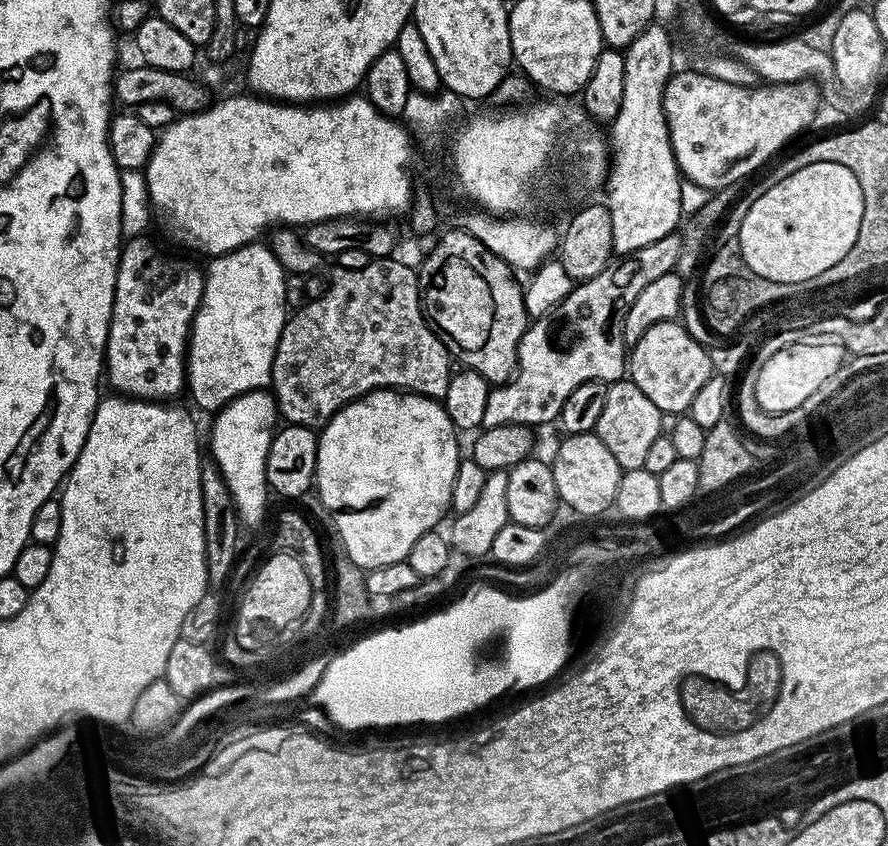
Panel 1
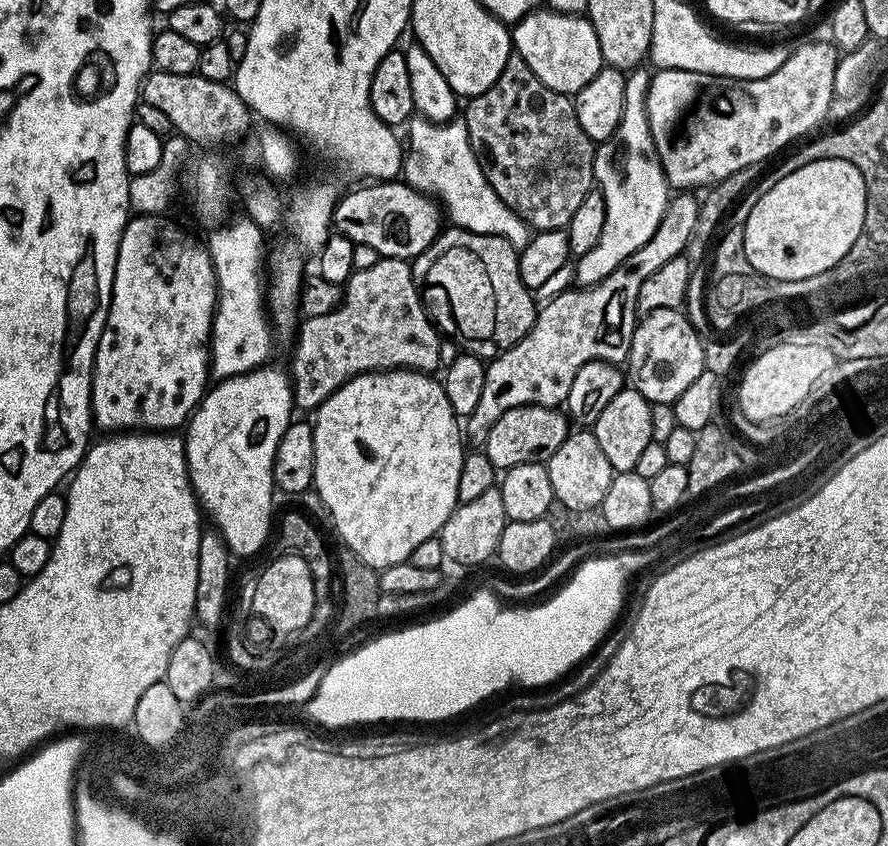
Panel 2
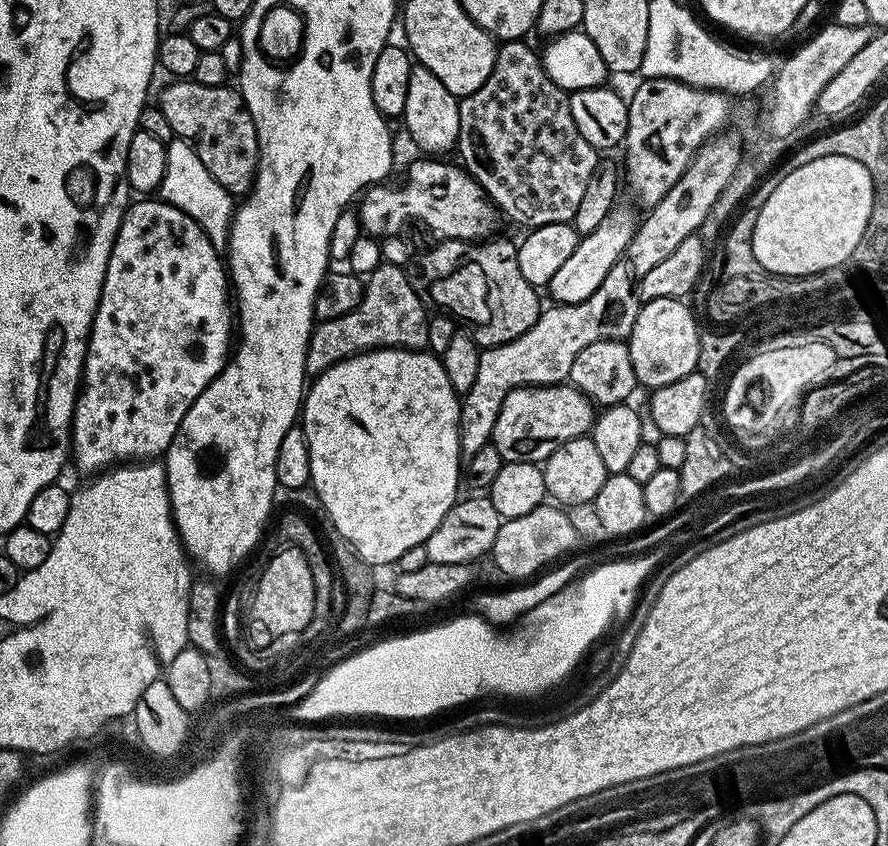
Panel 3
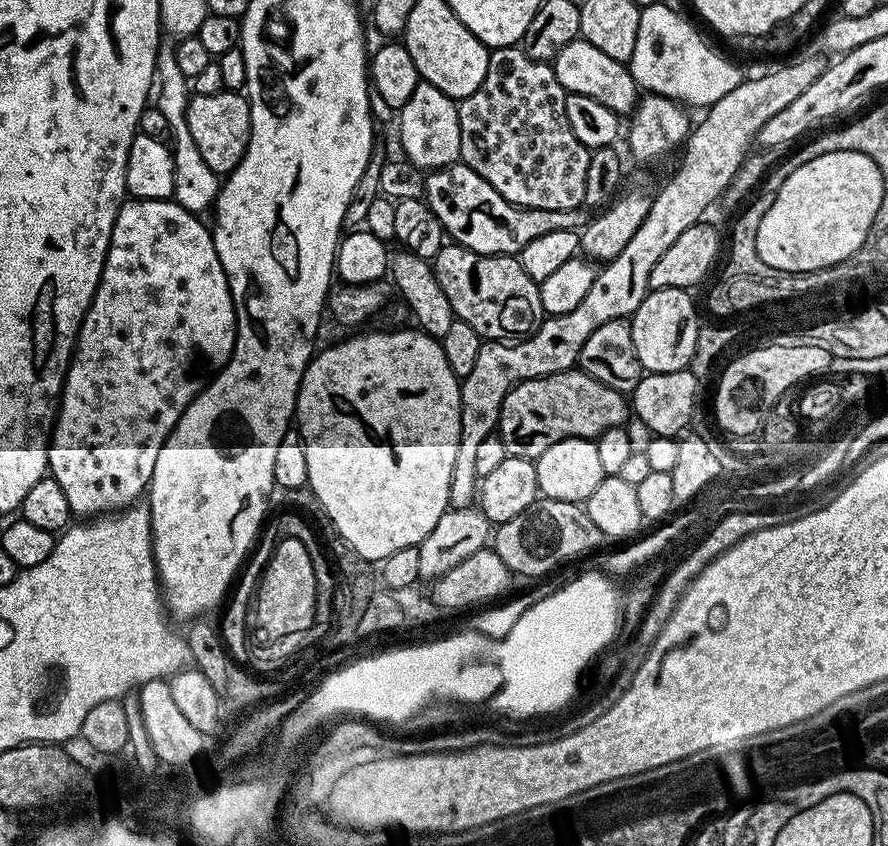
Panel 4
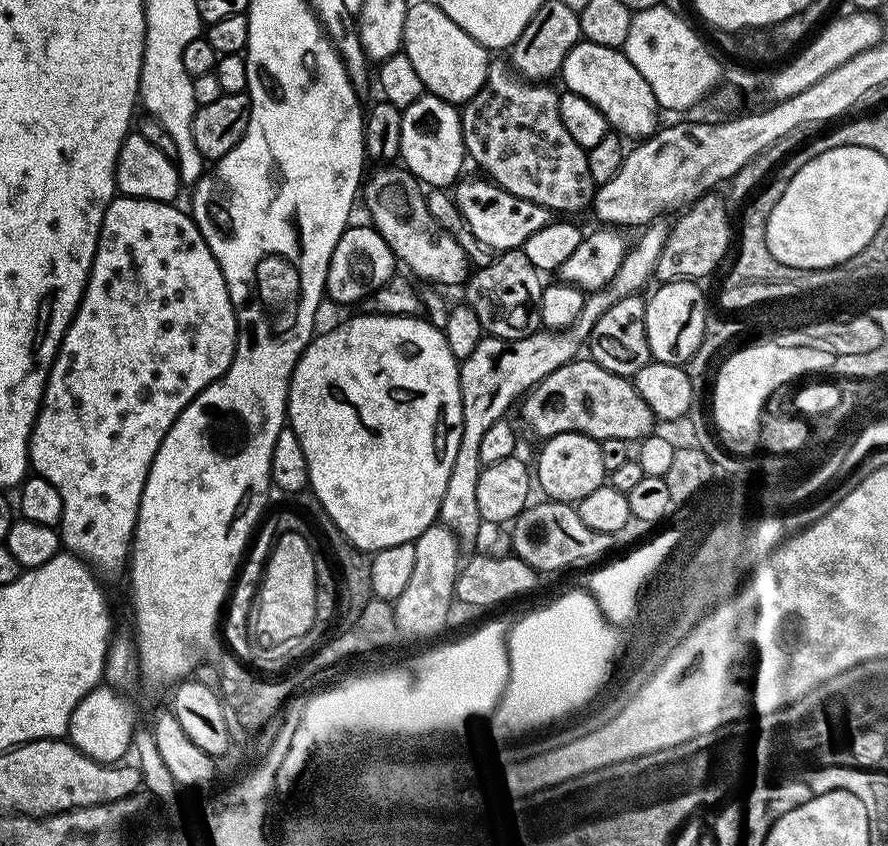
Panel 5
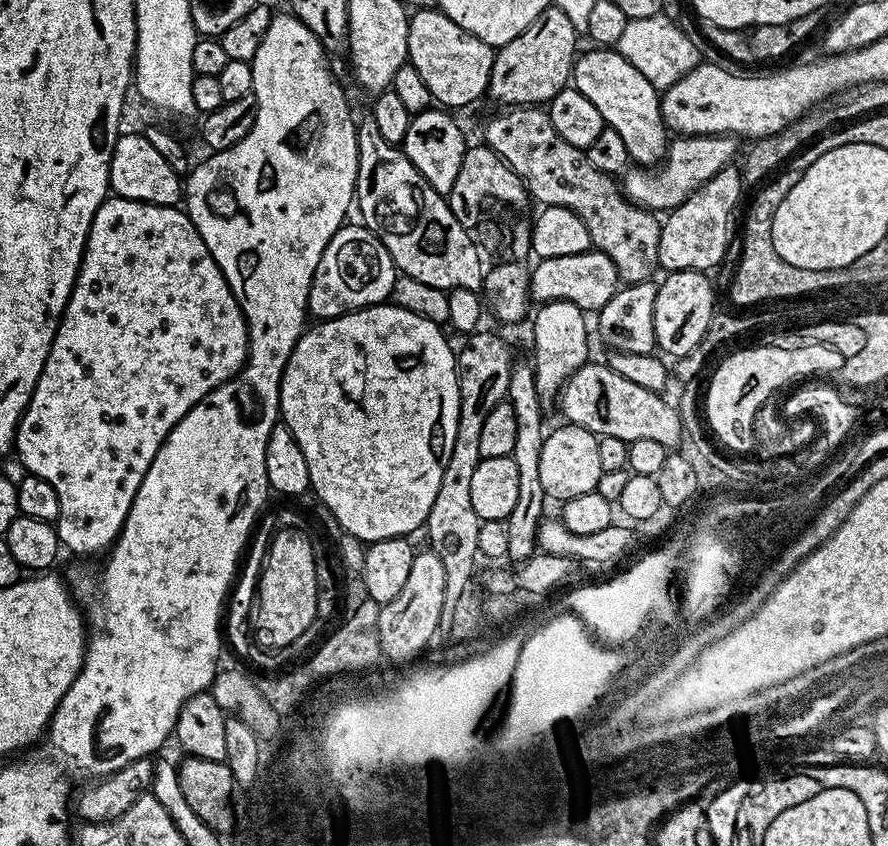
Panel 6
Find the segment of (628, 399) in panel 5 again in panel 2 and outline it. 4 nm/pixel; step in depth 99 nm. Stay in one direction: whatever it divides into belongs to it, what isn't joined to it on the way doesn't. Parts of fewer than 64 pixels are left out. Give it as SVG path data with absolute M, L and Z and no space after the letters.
M527 404L506 410L498 422L488 431L488 441L482 446L482 451L494 462L498 470L507 470L523 464L538 464L547 462L562 446L568 437L570 421L560 408L547 408L537 404Z

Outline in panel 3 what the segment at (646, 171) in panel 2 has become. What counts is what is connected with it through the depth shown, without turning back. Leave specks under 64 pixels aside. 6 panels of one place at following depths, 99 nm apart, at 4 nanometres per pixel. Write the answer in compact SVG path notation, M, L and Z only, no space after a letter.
M617 206L612 209L611 214L602 218L602 226L598 226L598 230L594 230L589 236L581 236L574 254L566 258L566 263L554 273L554 278L550 278L546 286L546 292L553 296L553 301L556 304L580 304L590 298L590 294L594 294L594 290L602 286L606 274L610 274L610 270L626 250L636 232L637 223L638 216L630 209Z

